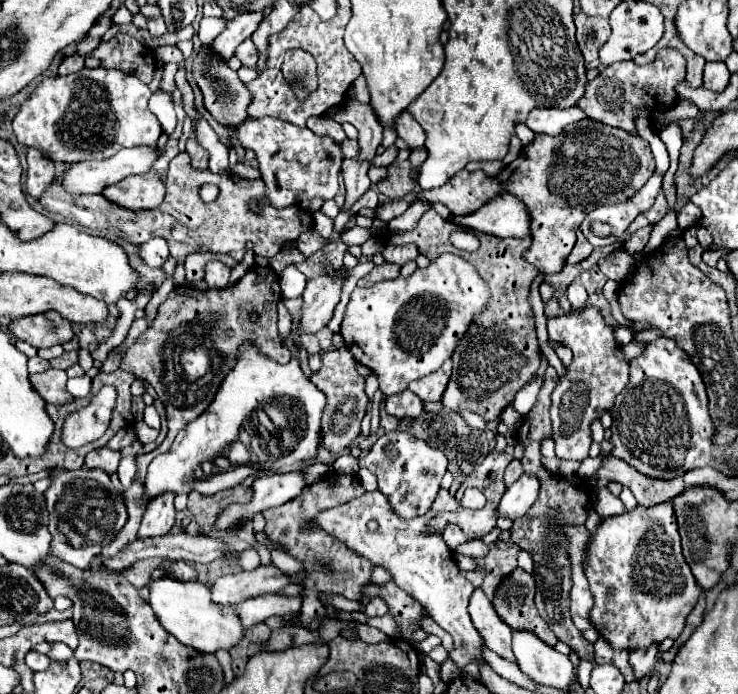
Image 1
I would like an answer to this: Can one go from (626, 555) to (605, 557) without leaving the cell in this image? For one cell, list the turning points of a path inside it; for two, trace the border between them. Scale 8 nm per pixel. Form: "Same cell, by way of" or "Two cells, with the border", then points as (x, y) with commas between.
Same cell, by way of (615, 556)

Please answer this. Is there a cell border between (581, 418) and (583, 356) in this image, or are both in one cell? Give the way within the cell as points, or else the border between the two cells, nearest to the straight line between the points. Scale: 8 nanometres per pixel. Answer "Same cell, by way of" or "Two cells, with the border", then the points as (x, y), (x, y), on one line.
Same cell, by way of (585, 387)

